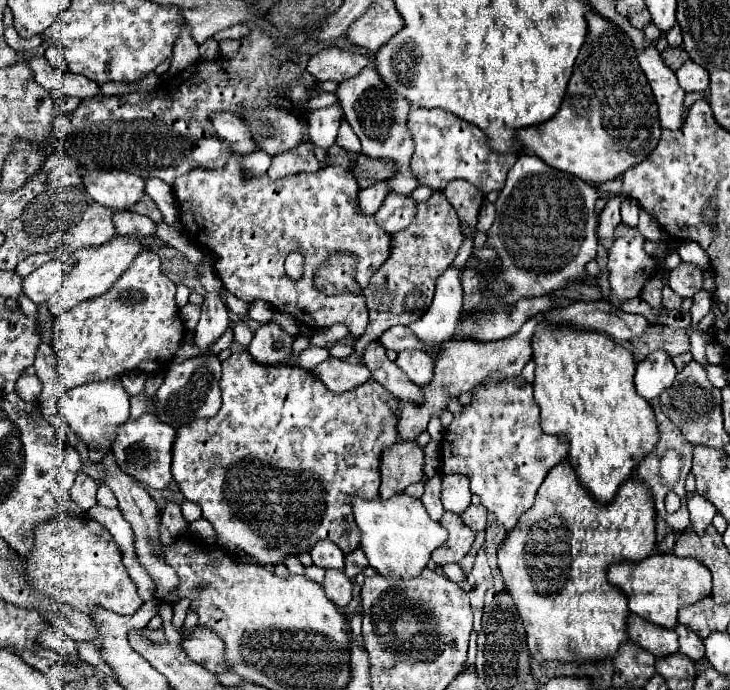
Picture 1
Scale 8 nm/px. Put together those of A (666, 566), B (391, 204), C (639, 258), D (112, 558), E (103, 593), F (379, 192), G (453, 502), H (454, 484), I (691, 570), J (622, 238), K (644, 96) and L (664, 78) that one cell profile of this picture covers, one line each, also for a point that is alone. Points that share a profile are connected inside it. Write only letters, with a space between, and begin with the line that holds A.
A I
B
C J
D E
F
G H
K
L

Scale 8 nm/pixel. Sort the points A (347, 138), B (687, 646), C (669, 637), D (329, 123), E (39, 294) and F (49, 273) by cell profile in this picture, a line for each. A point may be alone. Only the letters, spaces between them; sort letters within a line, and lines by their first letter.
A
B
C
D
E F

